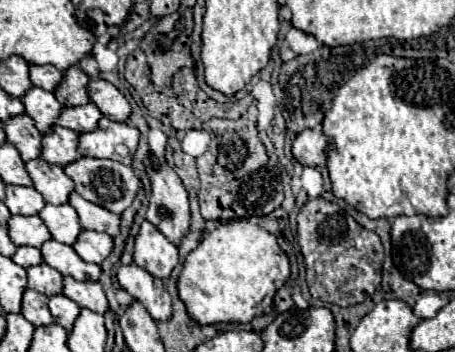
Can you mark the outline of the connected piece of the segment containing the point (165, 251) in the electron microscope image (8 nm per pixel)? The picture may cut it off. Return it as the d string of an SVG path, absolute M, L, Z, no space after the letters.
M145 220L135 240L133 262L147 270L151 276L167 280L179 262L179 252L175 244L167 242L167 238L163 238L163 234Z

